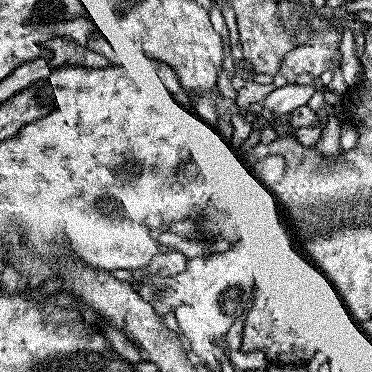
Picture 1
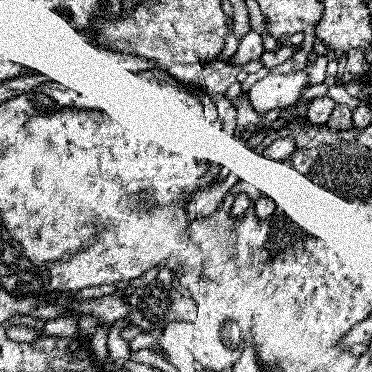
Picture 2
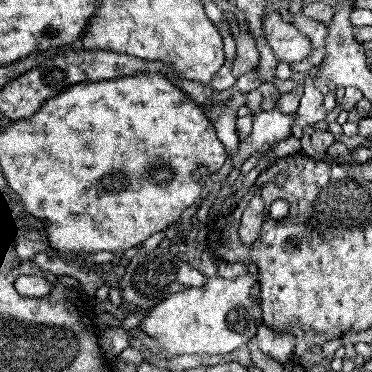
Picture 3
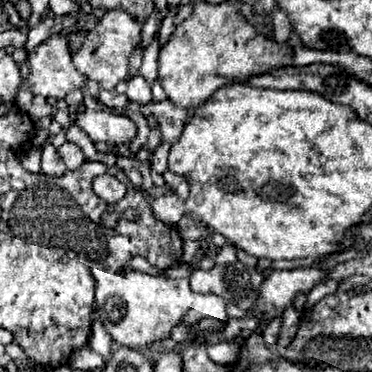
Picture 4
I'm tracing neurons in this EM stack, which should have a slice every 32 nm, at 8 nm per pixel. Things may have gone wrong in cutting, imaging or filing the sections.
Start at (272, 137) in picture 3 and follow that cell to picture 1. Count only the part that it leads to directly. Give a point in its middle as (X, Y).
(283, 101)

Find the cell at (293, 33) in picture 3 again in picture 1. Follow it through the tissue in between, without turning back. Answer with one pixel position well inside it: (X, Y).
(263, 41)

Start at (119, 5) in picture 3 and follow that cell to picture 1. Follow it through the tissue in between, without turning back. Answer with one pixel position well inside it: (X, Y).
(181, 33)

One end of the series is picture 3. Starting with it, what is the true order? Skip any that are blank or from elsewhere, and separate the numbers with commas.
3, 2, 4, 1

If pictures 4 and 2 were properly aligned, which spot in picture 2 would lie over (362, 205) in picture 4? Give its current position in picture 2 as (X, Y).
(22, 239)

